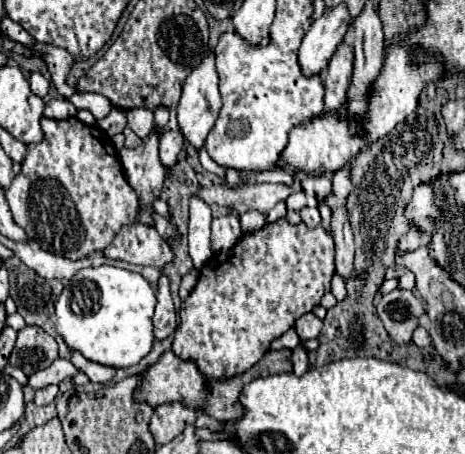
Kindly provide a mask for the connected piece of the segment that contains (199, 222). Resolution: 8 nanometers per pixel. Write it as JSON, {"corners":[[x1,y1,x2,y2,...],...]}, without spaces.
{"corners":[[195,196,189,206,191,218,189,218,189,254,193,260,193,266,201,270,207,260,211,258,211,210,209,206]]}

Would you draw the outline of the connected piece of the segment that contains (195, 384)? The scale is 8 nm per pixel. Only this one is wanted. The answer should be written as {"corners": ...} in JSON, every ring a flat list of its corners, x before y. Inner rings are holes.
{"corners":[[269,350,251,370,237,374,233,378,221,378,221,380,211,380,207,382,207,378,201,374,199,378,199,368,193,360,181,360,177,358,173,352,165,352,153,366,149,366,149,370,145,372,143,384,139,386,139,390,135,392,135,400,147,400,147,404,151,406,159,406,159,404,171,404,171,402,181,402,187,408,201,408,205,410,213,420,217,422,229,422,229,420,239,420,243,416,243,406,239,404,239,394,243,390,245,384,249,384,253,378,263,378,269,376,269,366,271,366,271,374,285,374,291,372,291,360,289,360,289,352,279,350,273,352]]}

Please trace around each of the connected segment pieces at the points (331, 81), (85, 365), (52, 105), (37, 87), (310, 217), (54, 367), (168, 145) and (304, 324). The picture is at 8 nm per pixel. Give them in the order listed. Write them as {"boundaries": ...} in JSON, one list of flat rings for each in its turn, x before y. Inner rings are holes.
{"boundaries":[[[339,44,337,52,333,54,327,72,323,72,323,86,325,86,325,110,337,112,343,106,347,84,351,78,353,68,353,52,349,46]],[[73,352,71,362,73,362,81,372,85,372,91,382,97,382,97,384,107,384,107,382,115,376,115,368,103,366,103,364,95,364,95,362,83,358,79,352]],[[59,98,59,100,51,100,47,106,45,106,45,116,47,118,55,118,55,120,63,120,63,118,71,118,77,114,77,108,67,102,65,98]],[[33,72,31,78,29,78,29,86,31,86,31,90,33,90,37,96,43,98,43,96,47,94,47,90,49,90,49,80,43,78,39,72]],[[303,208,301,212,301,220,309,226,309,228,317,228,321,224,321,214,317,208]],[[57,358,49,368,39,370,37,374,29,376,29,386,33,390,39,390,39,388,45,388,49,384,59,384,67,377,76,375,77,372,79,370,70,361]],[[167,130,163,136,161,136,161,142,159,142,159,158,161,158,161,164,163,166,173,166,177,162,177,156,183,148,185,140,183,140,183,134,179,130]],[[307,312,307,314,303,314,303,316,299,316,295,320,295,326,293,328,297,330,299,338,305,342,309,338,317,338,319,336,319,332,323,328,323,322,313,312]]]}

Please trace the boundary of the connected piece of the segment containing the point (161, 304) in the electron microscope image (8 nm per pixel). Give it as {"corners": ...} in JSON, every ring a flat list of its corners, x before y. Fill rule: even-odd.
{"corners":[[163,274,157,284,157,308,153,316,155,324,155,338,167,338,177,328,177,314,173,308,171,292,169,292,169,278]]}

